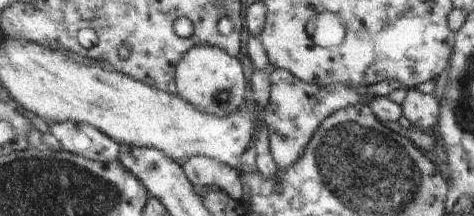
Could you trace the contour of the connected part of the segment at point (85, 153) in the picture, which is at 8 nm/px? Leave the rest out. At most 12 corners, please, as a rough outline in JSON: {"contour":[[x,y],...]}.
{"contour":[[50,121],[66,152],[101,163],[121,145],[88,123]]}

